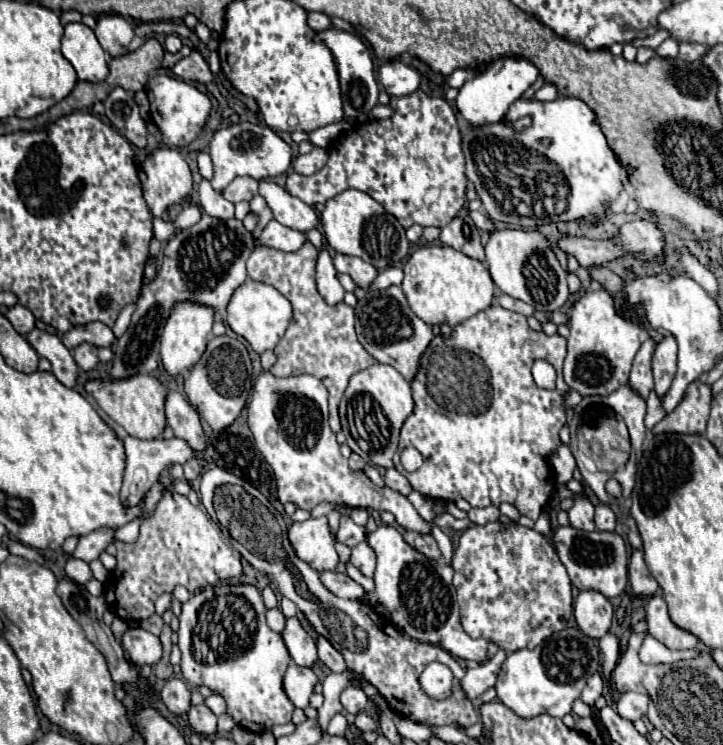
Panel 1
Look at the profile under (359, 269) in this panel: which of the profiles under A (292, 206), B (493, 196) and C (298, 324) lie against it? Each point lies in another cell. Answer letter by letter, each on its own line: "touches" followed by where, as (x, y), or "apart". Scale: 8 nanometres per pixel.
A: apart
B: apart
C: apart

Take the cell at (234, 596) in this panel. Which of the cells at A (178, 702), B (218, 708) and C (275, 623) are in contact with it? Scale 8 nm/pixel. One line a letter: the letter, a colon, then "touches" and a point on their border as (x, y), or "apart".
A: touches (186, 681)
B: touches (224, 700)
C: touches (267, 623)

